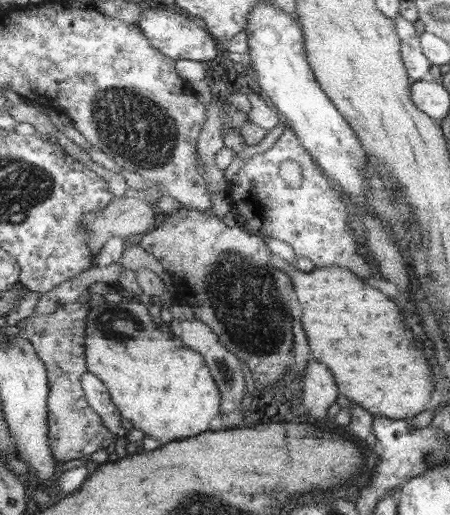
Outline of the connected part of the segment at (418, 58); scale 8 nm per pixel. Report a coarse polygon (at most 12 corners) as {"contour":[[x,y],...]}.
{"contour":[[411,21],[395,25],[411,81],[429,79],[431,60]]}

